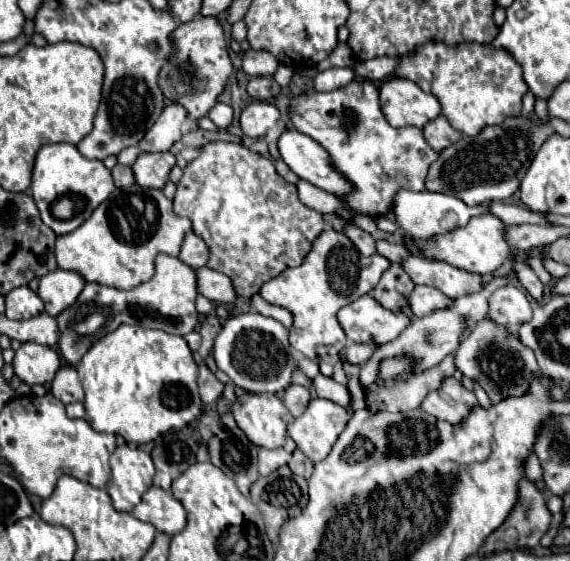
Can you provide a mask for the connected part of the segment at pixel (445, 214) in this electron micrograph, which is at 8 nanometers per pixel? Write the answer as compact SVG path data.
M399 191L399 195L395 195L395 217L397 223L409 233L409 237L413 239L427 239L431 235L439 235L439 233L447 233L453 231L457 227L463 227L471 217L477 215L487 215L487 207L479 205L479 207L467 207L461 199L453 197L453 195L443 195L443 193L431 193L431 191Z

